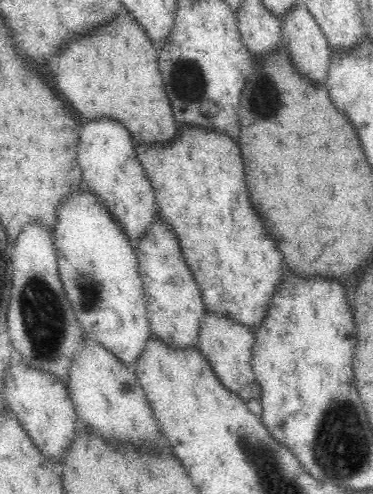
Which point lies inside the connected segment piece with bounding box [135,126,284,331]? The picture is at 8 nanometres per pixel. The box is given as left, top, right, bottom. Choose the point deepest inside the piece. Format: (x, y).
(198, 180)

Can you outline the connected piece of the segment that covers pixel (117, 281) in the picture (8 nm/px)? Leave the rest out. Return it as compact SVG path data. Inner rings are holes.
M80 188L64 197L64 202L58 208L56 217L58 217L58 221L53 233L56 240L53 240L53 245L58 270L80 327L88 340L95 340L125 366L134 367L136 362L142 358L146 342L152 337L135 249L121 228L112 221L106 207L85 188Z

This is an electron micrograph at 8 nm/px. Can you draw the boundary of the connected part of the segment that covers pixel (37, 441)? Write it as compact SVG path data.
M15 356L4 374L4 385L6 390L3 399L6 408L16 417L22 429L26 430L32 444L38 448L44 459L53 461L56 465L64 461L78 432L77 414L66 382L60 382L55 376L30 368Z

